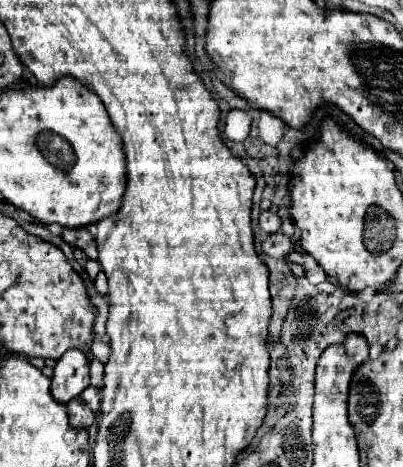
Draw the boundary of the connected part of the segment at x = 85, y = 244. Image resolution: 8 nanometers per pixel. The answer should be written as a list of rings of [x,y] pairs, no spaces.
[[[64,229],[64,241],[72,247],[84,249],[84,253],[88,255],[88,259],[98,259],[98,251],[94,245],[94,239],[90,235],[88,229]]]

